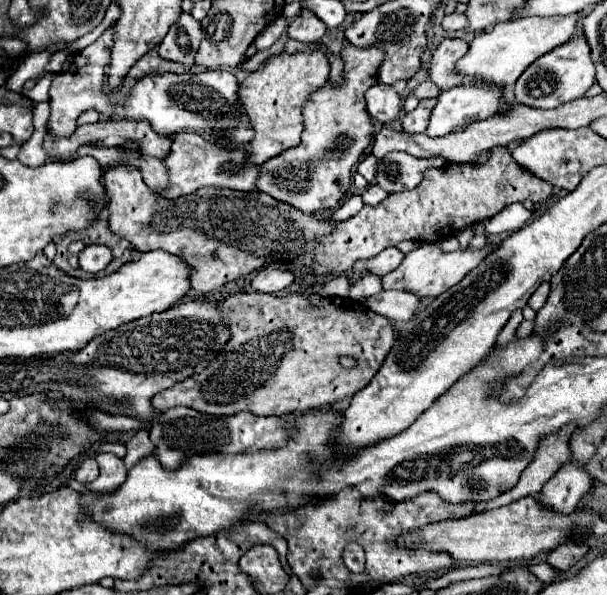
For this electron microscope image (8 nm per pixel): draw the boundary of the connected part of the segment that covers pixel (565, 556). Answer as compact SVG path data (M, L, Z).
M564 543L558 549L554 549L548 555L548 565L558 569L558 571L568 571L572 565L576 565L584 555L588 553L586 545L578 545L578 543Z

